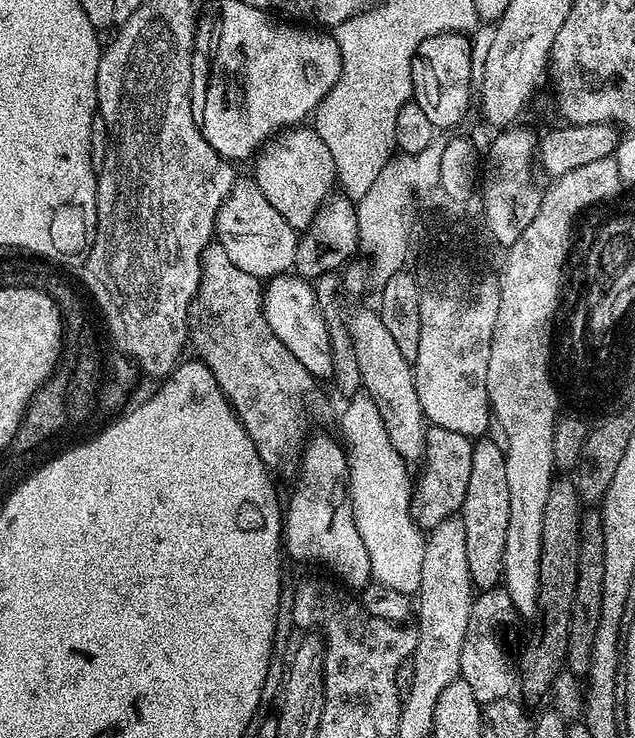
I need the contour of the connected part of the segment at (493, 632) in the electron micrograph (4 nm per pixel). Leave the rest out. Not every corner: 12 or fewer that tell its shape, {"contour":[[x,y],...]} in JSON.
{"contour":[[503,587],[475,597],[459,679],[481,706],[509,699],[516,607]]}

